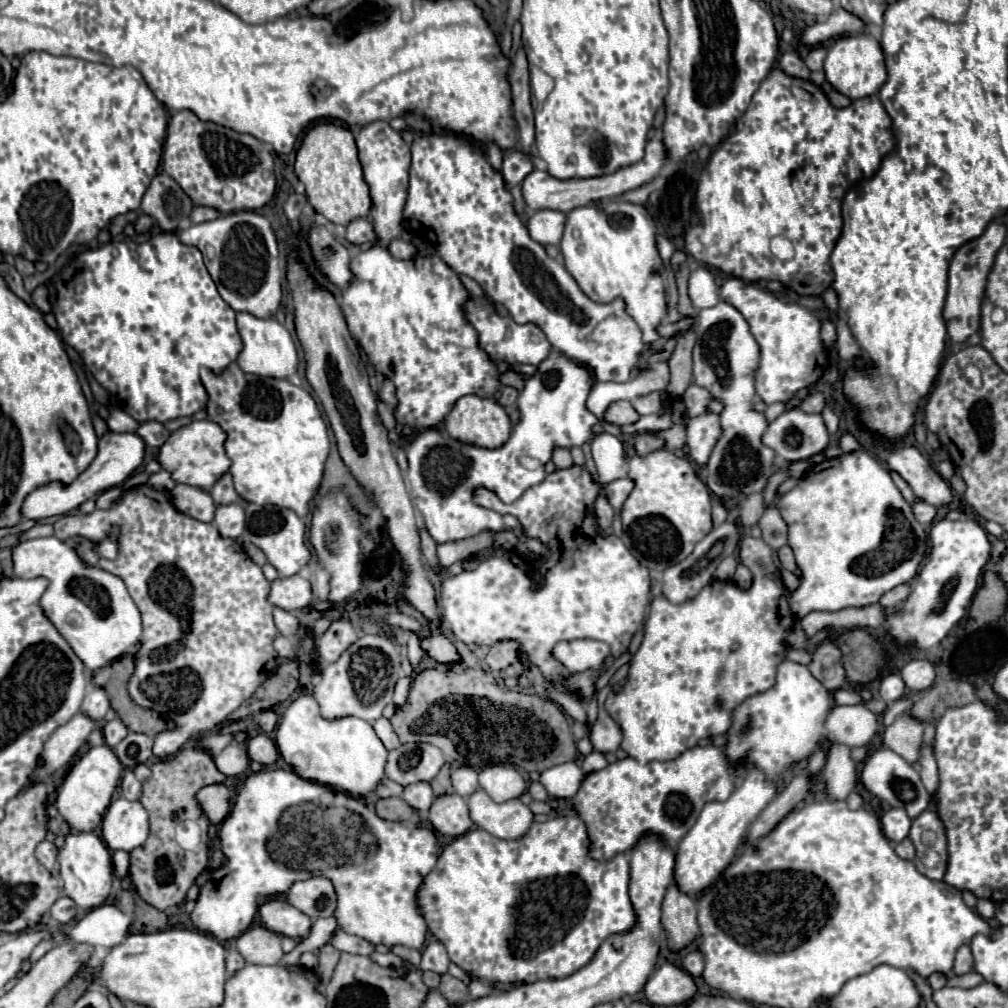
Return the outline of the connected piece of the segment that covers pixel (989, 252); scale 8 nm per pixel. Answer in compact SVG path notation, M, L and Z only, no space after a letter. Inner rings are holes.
M990 221L986 231L980 237L958 247L952 257L950 273L948 273L948 297L946 297L946 305L944 305L944 321L946 321L950 339L956 343L968 341L980 329L980 303L984 297L986 279L992 269L996 251L1002 247L1004 239L1006 239L1006 227L1002 223Z

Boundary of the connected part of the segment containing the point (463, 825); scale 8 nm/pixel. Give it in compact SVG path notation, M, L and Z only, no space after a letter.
M440 795L434 797L428 811L428 821L436 831L448 837L460 837L472 829L472 819L468 813L468 803L460 795Z

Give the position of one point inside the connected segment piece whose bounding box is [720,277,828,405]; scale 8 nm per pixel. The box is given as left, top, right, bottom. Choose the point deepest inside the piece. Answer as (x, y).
(792, 354)

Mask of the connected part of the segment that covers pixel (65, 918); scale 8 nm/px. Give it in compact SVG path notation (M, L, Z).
M60 897L52 909L50 909L50 915L52 919L56 919L58 923L70 923L76 915L76 903L72 903L72 899L68 897Z

